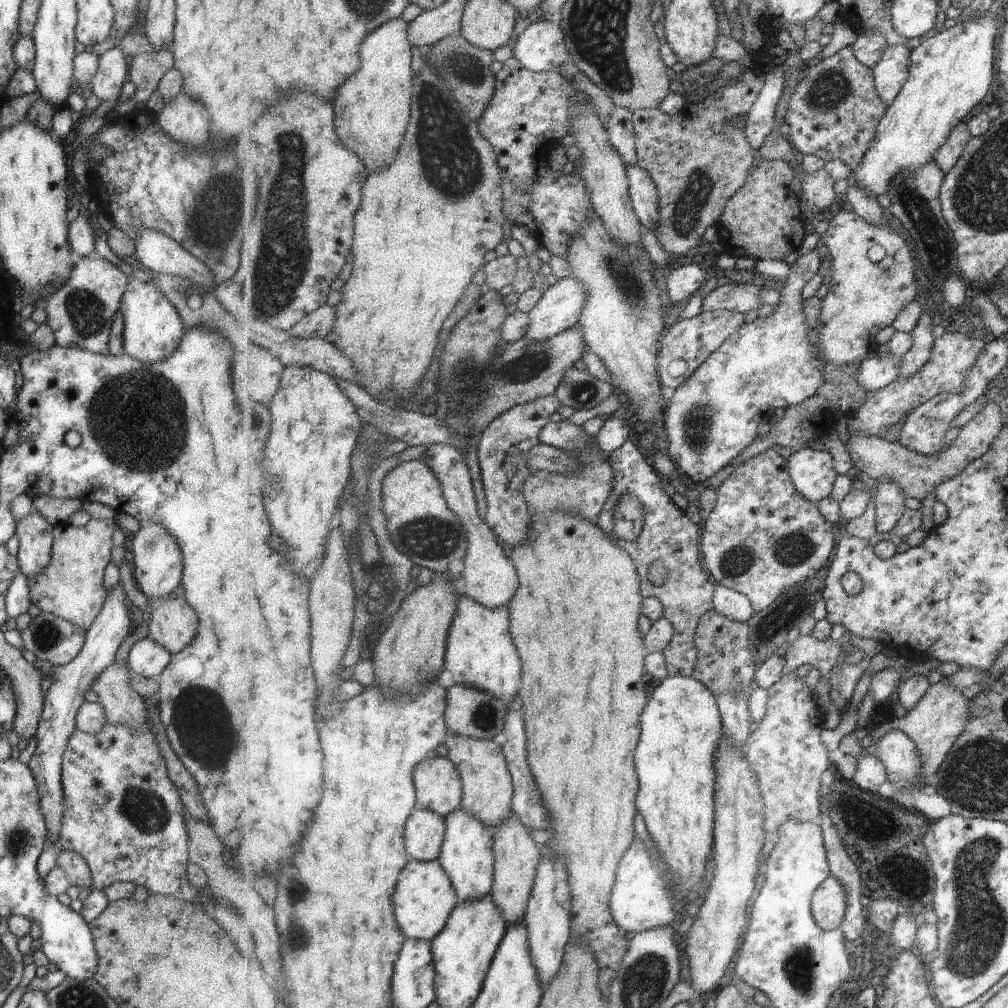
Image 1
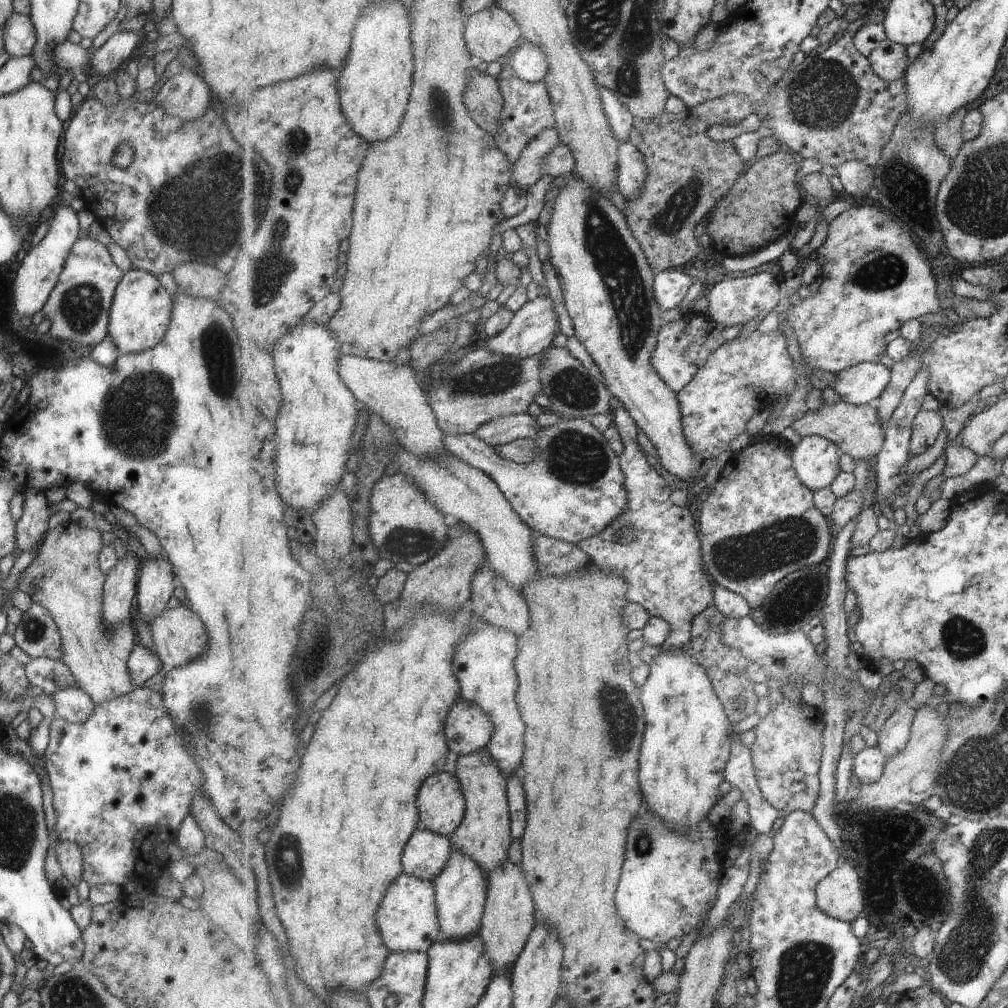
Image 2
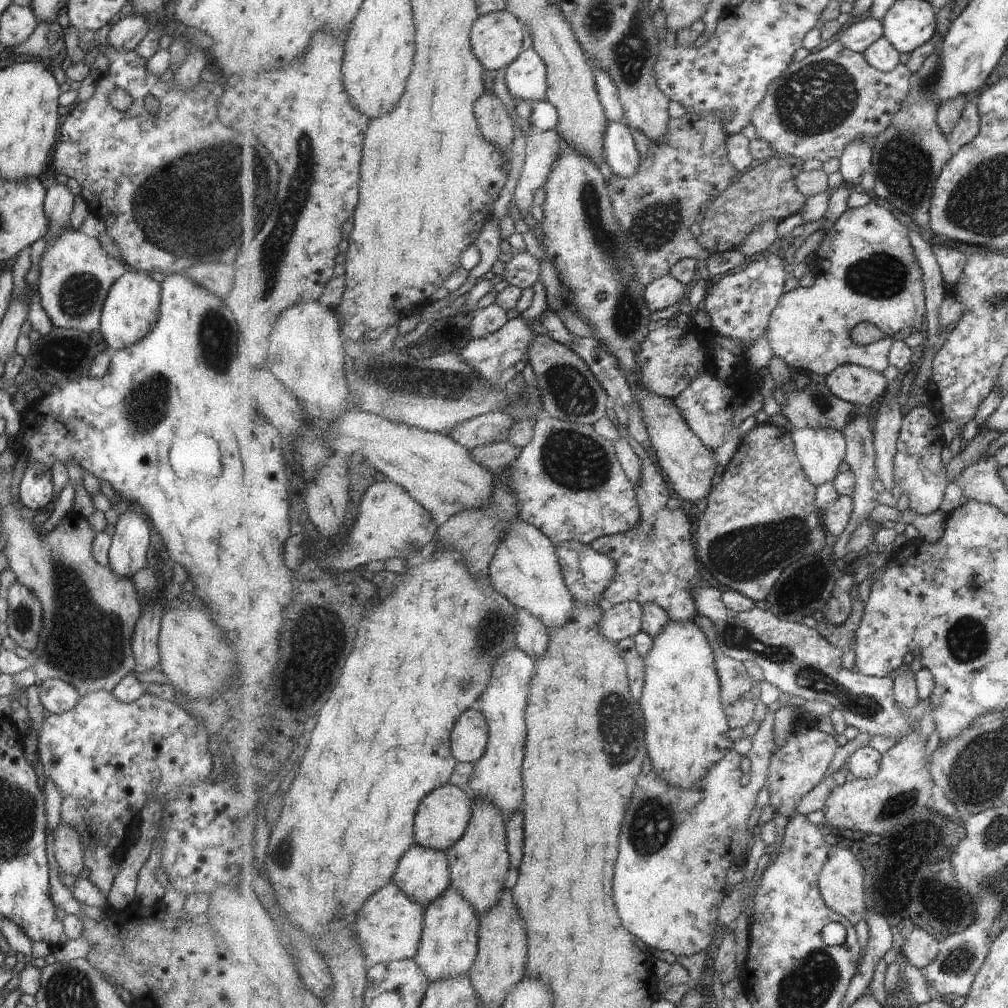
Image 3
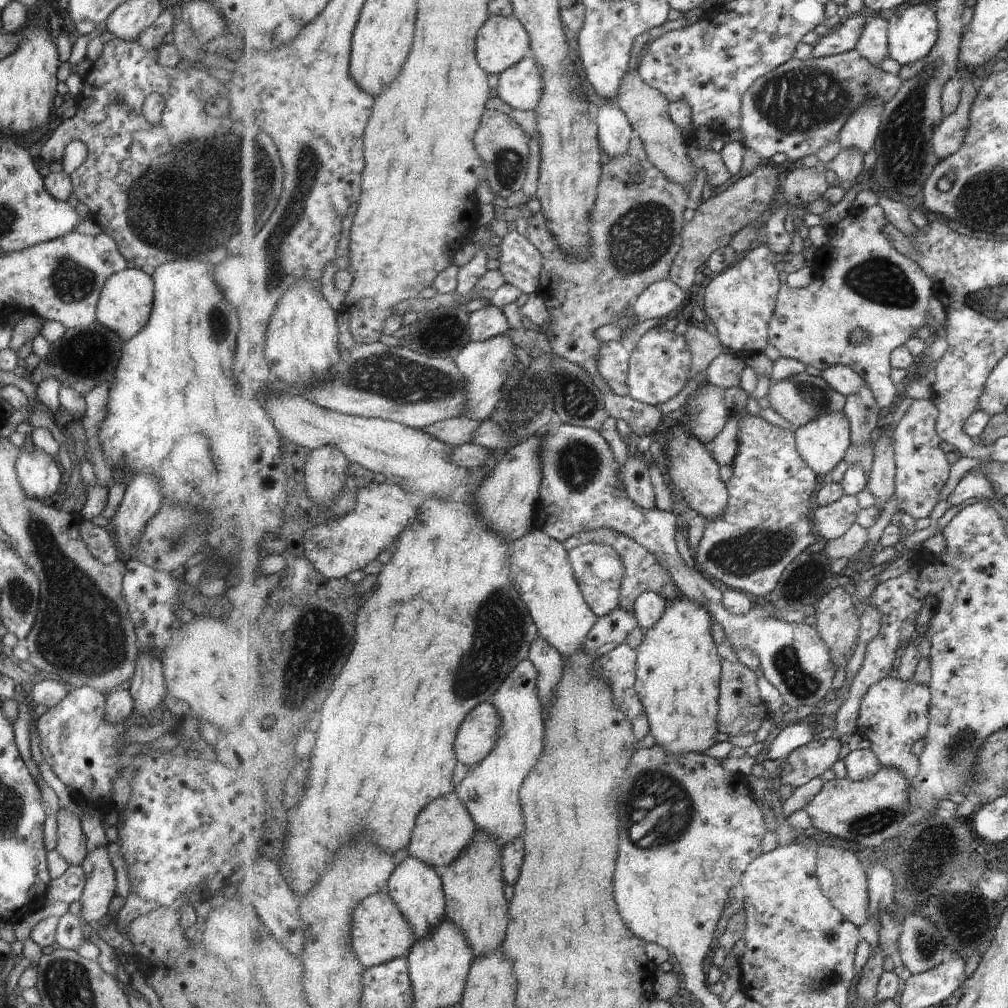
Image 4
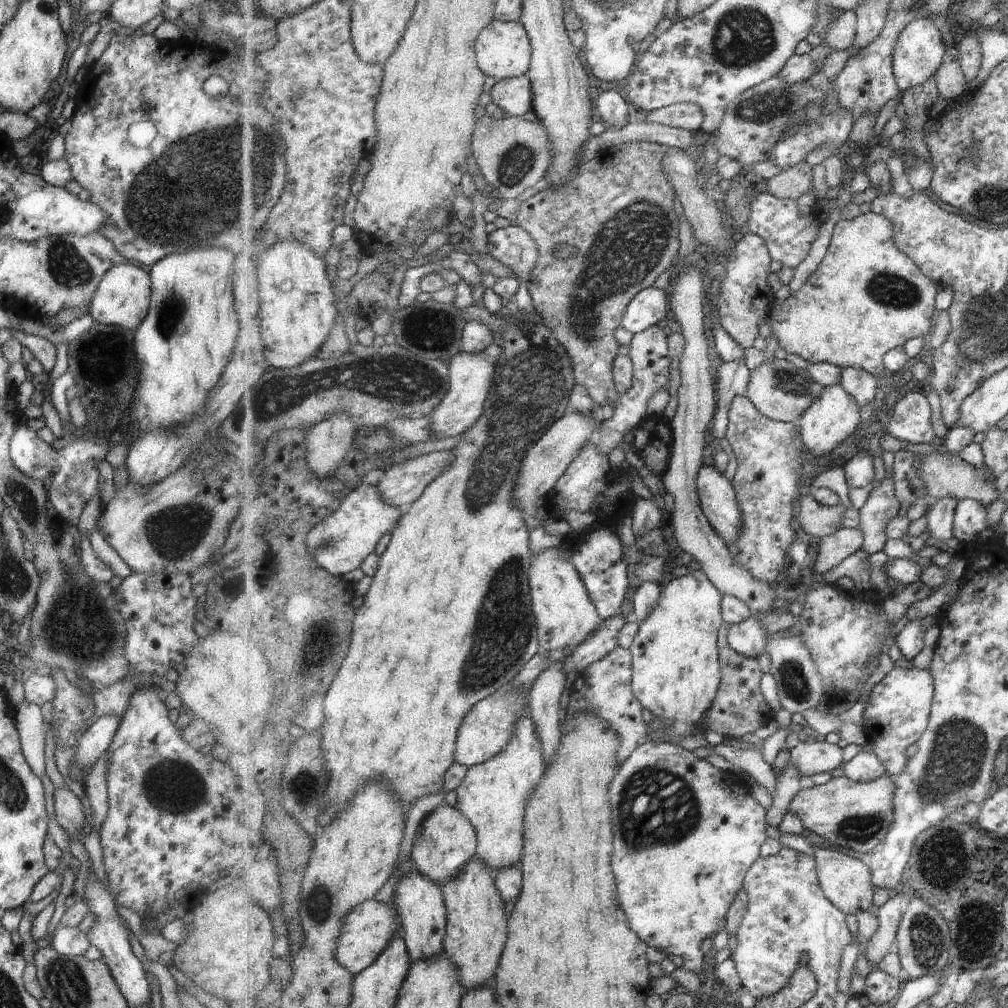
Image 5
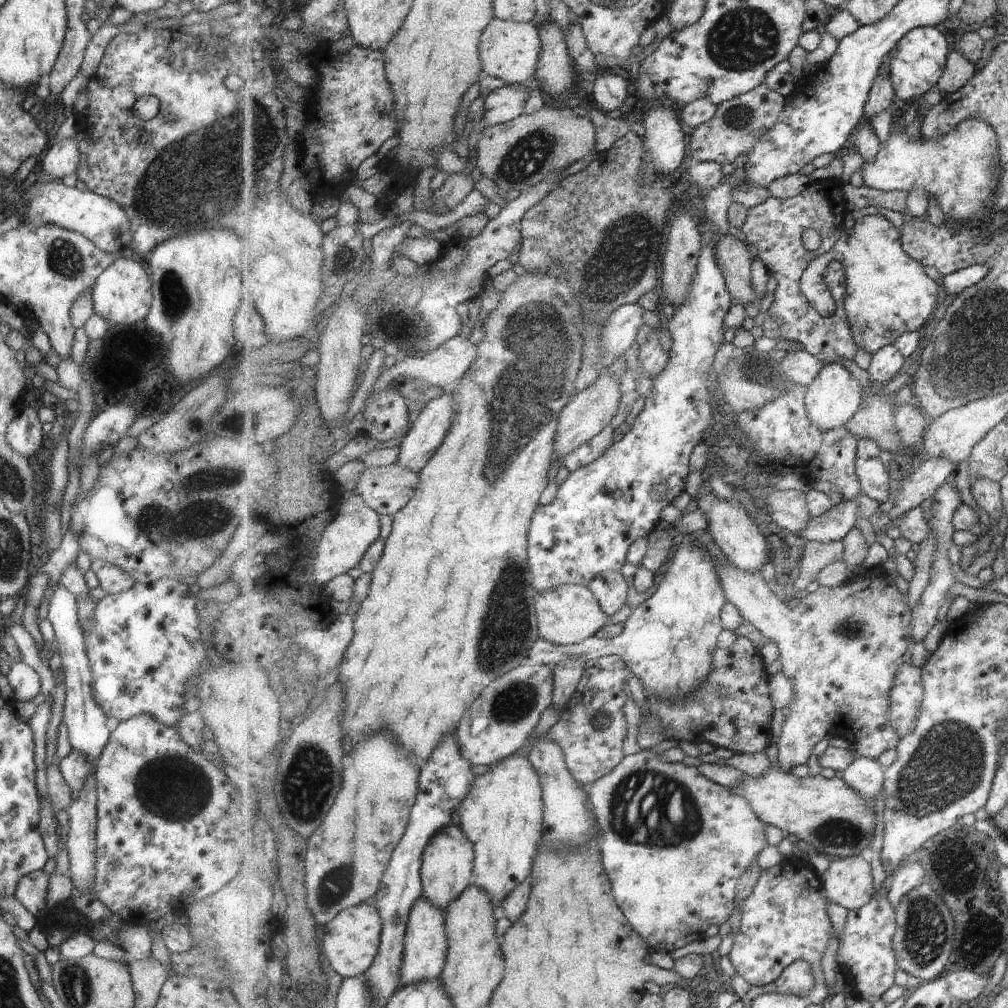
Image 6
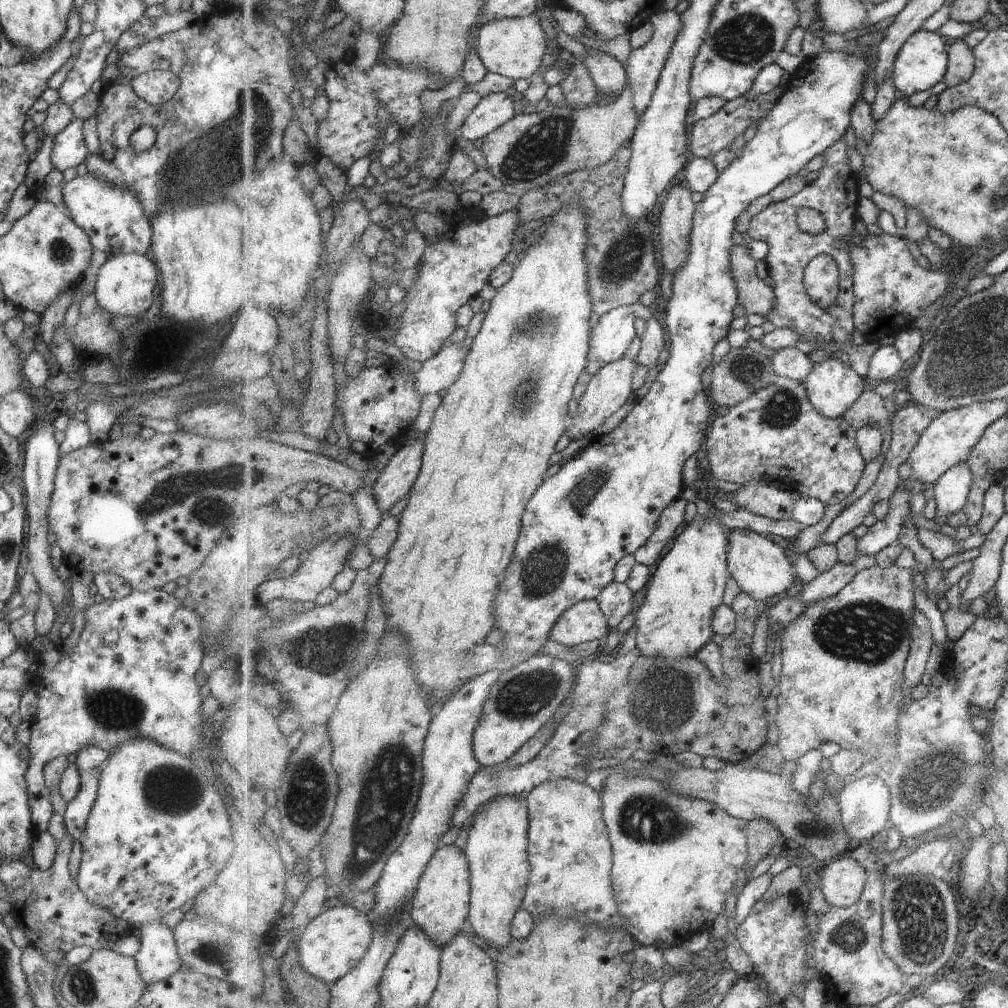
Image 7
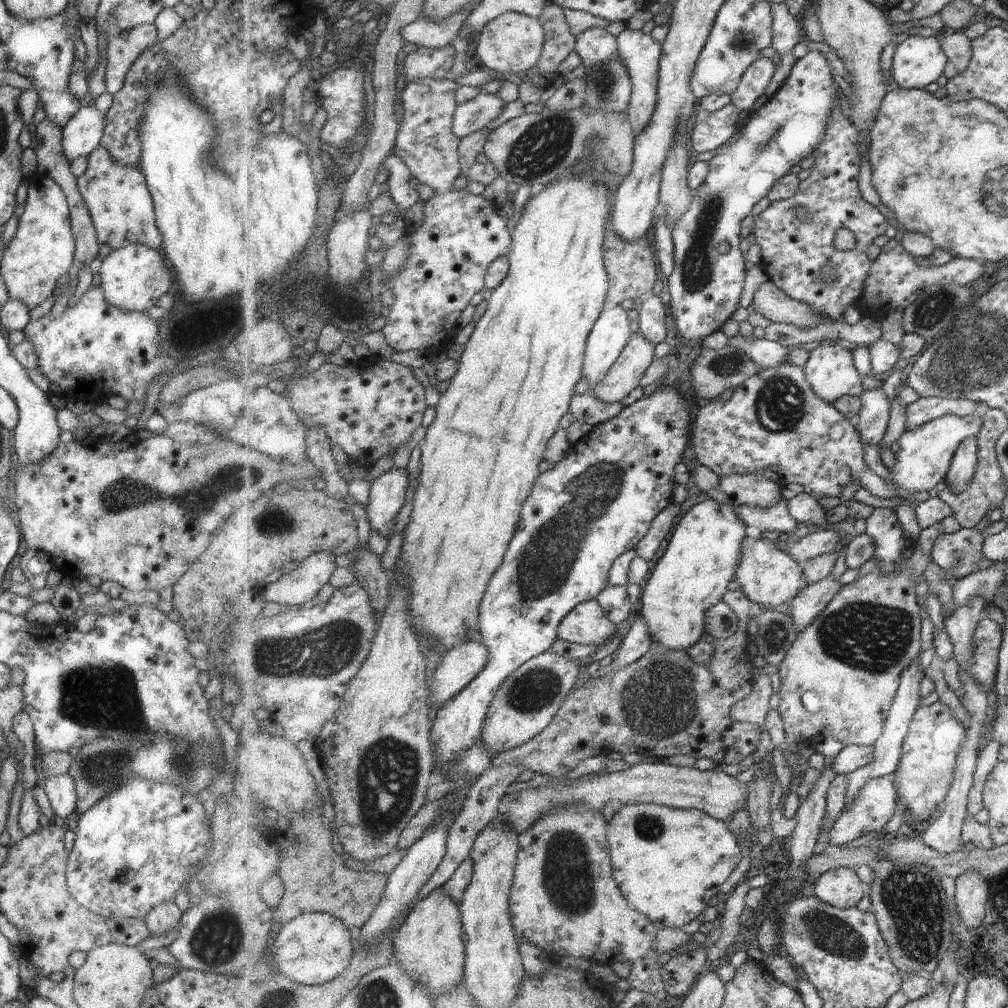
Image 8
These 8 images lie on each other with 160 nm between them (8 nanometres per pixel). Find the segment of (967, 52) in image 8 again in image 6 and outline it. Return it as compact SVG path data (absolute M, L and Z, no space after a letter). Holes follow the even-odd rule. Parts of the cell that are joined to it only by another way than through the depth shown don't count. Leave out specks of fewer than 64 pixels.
M953 51L948 56L948 66L937 89L943 96L959 92L975 76L976 70L977 68L964 54Z

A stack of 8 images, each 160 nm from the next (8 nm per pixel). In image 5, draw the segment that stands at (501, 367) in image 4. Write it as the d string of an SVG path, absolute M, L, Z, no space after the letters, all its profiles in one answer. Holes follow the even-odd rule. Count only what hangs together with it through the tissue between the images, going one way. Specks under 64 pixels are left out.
M461 351L453 356L448 365L450 366L449 392L429 417L436 440L459 436L477 424L485 410L485 403L487 403L489 391L492 390L497 368L497 362L491 356L484 353L468 353L467 351Z

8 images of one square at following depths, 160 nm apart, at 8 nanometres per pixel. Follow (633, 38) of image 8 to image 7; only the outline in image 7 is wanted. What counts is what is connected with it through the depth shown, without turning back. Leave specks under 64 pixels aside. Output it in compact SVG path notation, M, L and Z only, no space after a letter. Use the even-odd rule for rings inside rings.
M661 9L657 14L652 14L648 21L653 27L651 39L643 46L631 49L626 61L623 63L625 76L633 89L633 104L639 116L643 115L645 110L648 109L673 45L677 42L677 37L680 36L683 30L682 16L677 14L674 9Z

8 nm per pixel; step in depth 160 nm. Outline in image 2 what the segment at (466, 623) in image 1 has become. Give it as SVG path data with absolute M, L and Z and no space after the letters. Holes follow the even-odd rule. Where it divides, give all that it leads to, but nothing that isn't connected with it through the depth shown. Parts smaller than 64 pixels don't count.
M489 621L462 645L461 652L457 652L457 668L461 672L461 696L472 703L478 704L493 721L495 730L491 743L487 747L489 754L497 761L499 768L507 776L525 776L523 758L525 752L525 722L521 718L521 709L517 704L517 688L519 678L515 670L517 660L517 636L513 631L495 626Z

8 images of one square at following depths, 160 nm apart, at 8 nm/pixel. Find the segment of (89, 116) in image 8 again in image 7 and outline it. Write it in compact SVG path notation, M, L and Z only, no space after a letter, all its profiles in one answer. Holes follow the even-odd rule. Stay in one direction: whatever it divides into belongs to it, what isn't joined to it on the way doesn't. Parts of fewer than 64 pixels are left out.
M73 117L53 139L50 162L52 168L59 172L75 168L84 162L88 154L83 143L83 130L81 130L81 119Z

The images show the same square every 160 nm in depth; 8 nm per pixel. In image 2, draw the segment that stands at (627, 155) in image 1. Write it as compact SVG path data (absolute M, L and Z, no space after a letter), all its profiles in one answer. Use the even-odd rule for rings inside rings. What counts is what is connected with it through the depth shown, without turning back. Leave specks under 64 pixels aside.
M600 83L600 95L616 137L619 142L627 143L635 126L633 113L620 101L619 95L603 83Z

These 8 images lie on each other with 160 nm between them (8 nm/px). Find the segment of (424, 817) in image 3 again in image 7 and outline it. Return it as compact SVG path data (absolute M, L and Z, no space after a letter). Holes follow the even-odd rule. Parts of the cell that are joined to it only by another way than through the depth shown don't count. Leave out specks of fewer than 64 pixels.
M454 844L441 847L425 867L410 915L436 945L445 948L456 936L466 933L470 926L471 889L470 862L466 852Z

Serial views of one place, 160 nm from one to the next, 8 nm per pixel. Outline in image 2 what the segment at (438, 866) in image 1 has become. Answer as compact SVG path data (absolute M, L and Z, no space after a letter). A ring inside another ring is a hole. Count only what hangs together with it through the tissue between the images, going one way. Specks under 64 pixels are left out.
M405 872L388 888L385 900L377 913L377 924L390 952L427 953L432 944L441 940L436 894L433 881L421 880L418 876Z

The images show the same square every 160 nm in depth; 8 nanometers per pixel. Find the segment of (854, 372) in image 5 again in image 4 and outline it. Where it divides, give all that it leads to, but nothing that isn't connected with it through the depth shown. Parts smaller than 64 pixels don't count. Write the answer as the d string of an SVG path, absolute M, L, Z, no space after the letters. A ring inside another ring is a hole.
M865 385L857 394L849 395L844 412L851 424L852 444L870 444L873 430L879 424L880 405L871 388Z

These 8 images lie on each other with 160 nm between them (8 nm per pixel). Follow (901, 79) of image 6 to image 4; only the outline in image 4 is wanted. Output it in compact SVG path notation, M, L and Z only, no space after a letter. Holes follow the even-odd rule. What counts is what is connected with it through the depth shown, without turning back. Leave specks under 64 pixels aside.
M925 4L909 5L888 18L889 52L900 66L925 58L939 38L935 9Z

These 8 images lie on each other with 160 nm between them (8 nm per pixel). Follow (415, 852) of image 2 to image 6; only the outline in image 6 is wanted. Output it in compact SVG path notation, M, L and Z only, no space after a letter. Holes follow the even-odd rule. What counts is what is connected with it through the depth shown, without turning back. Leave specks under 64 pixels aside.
M421 897L409 915L405 938L404 967L401 968L401 986L437 980L448 959L448 931L445 926L446 911L437 908L433 901Z

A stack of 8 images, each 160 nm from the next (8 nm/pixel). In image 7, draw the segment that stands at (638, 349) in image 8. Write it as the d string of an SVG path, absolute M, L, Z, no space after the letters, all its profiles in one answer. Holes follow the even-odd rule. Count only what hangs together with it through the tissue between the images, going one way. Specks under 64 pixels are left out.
M635 356L631 359L619 359L597 371L597 374L589 383L589 388L587 388L585 394L580 400L576 401L574 414L571 416L571 423L567 430L568 436L574 440L583 436L592 436L595 428L603 426L609 416L613 416L617 410L621 410L627 404L627 400L633 398L633 394L635 394L633 390L633 376L635 376L637 365L640 364L637 356Z

